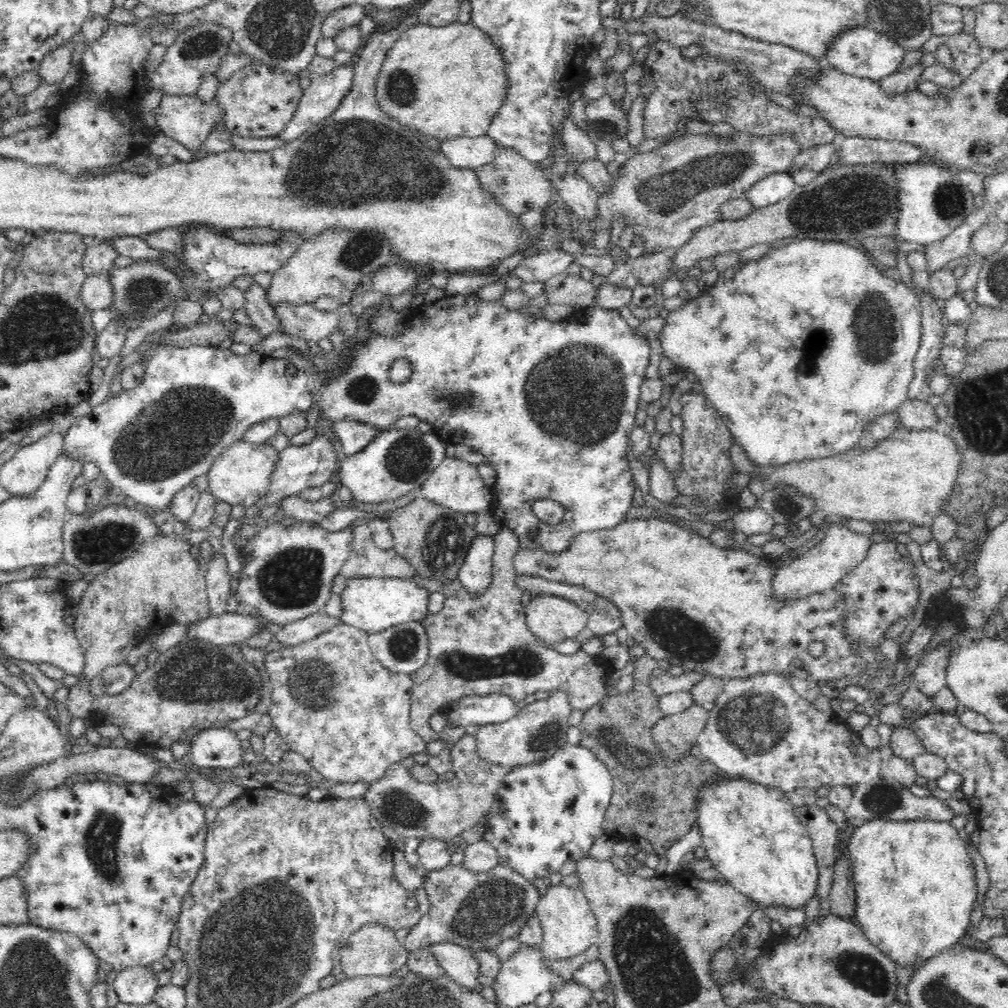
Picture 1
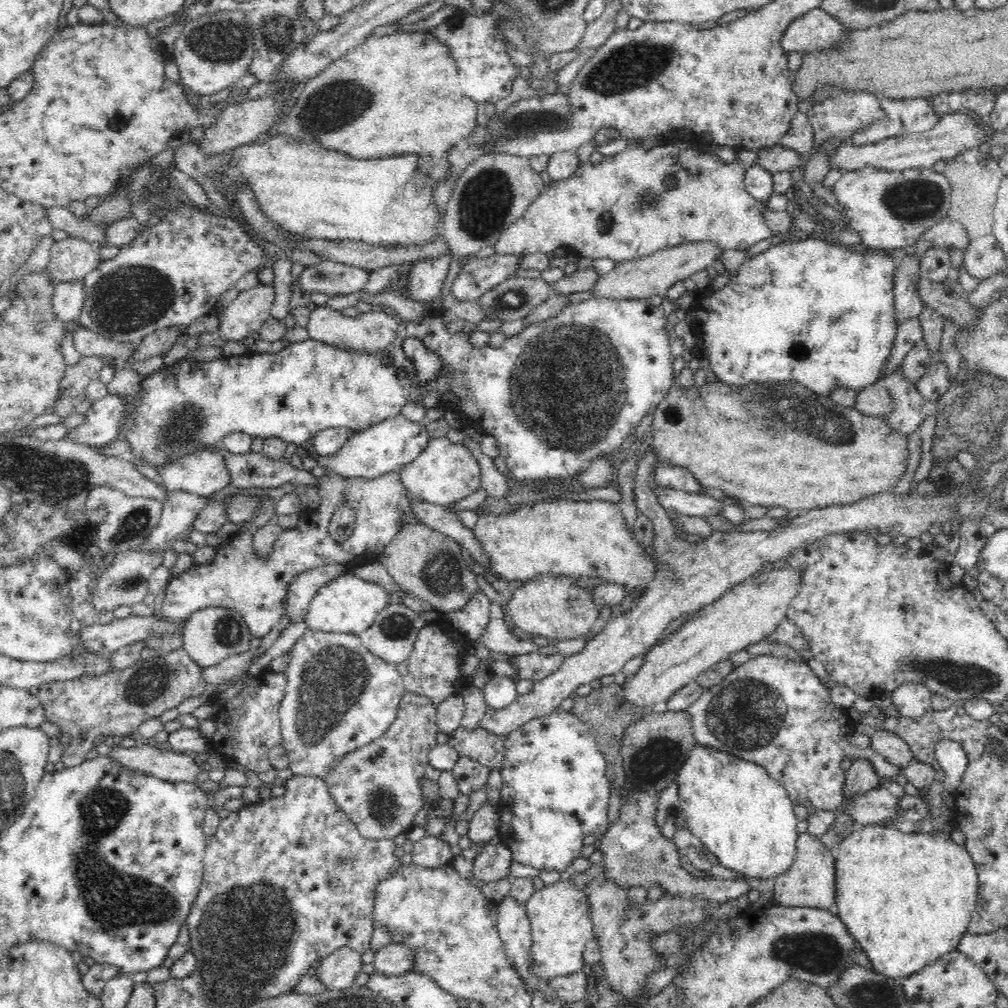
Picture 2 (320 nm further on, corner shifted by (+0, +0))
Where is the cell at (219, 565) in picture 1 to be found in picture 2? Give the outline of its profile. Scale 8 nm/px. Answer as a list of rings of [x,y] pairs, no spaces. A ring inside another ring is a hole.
[[[218,606],[204,608],[194,612],[186,622],[187,630],[181,637],[184,649],[194,661],[205,667],[218,664],[255,644],[244,618],[238,612],[228,608]]]

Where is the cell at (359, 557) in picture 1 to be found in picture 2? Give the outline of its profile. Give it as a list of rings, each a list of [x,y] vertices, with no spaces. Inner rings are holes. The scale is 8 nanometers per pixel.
[[[332,564],[300,574],[290,586],[288,602],[286,602],[286,616],[294,624],[304,621],[309,605],[316,594],[332,580],[344,575],[347,570],[351,571],[351,569],[352,566]]]

